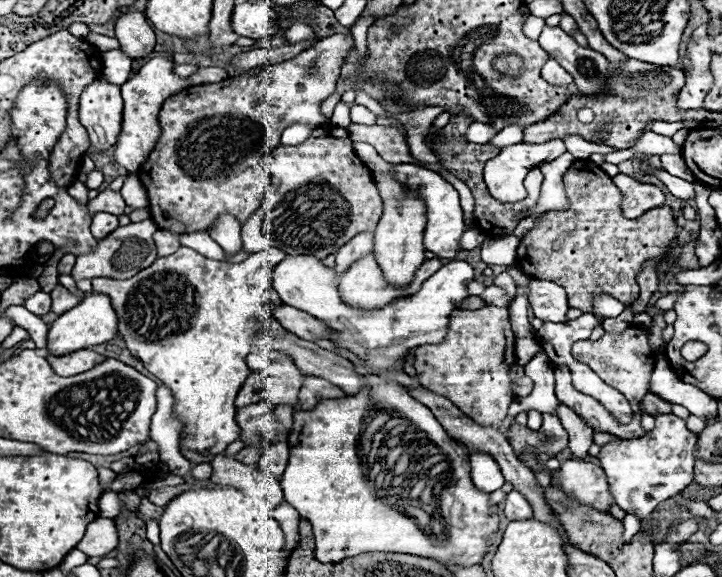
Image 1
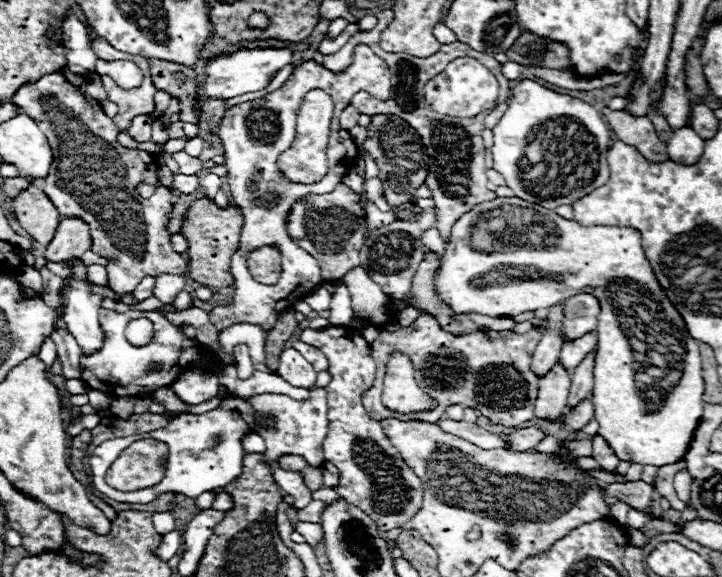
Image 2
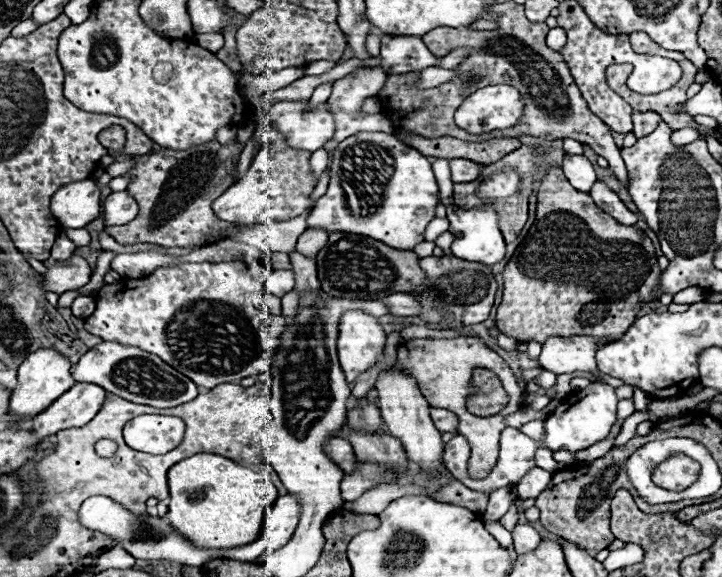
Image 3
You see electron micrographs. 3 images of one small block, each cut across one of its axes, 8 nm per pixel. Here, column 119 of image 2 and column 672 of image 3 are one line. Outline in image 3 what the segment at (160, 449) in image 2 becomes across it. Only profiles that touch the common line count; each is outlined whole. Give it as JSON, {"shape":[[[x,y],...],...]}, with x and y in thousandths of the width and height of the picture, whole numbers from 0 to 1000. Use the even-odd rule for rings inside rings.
{"shape":[[[936,787],[922,801],[911,804],[911,811],[906,815],[906,835],[917,846],[939,853],[945,846],[953,846],[958,835],[964,835],[967,818],[970,811],[961,797],[956,797],[947,787]]]}

